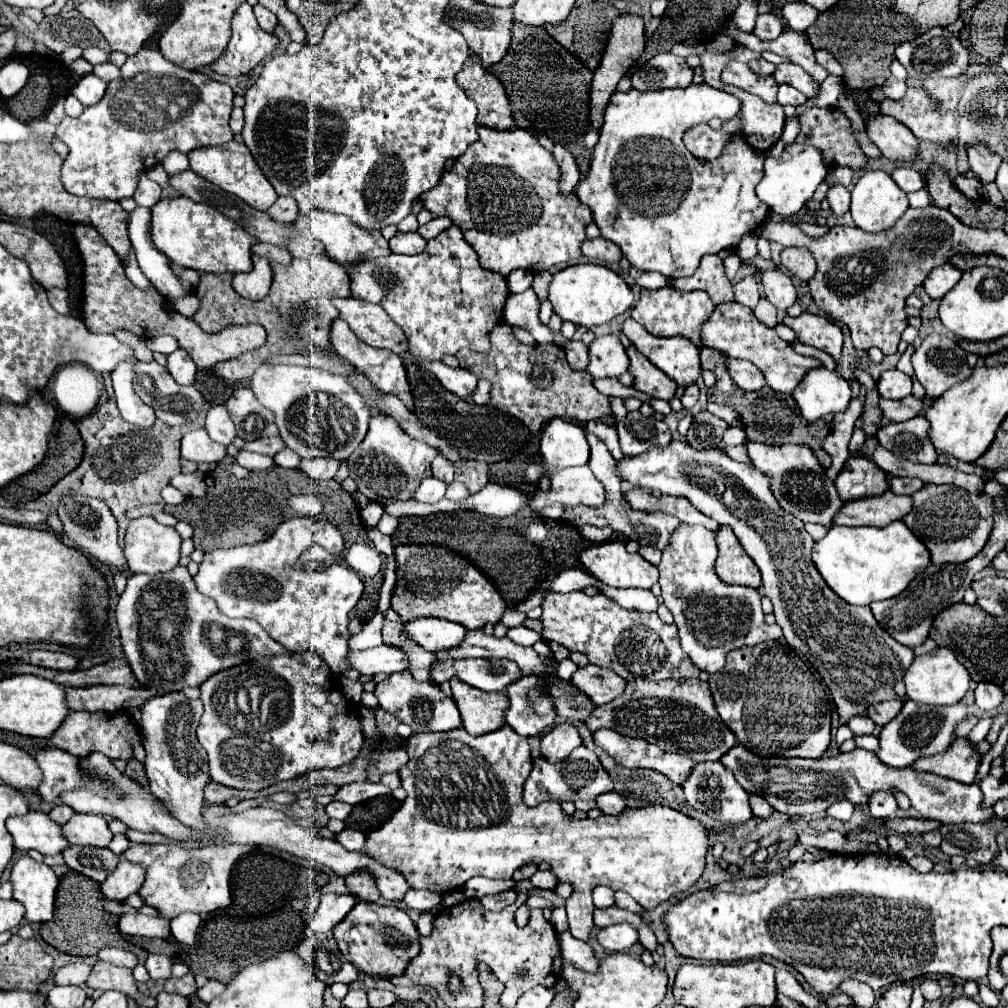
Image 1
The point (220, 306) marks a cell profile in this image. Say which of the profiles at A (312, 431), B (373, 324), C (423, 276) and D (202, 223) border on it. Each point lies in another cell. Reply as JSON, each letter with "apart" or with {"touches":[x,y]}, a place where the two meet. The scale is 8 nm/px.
{"A":{"touches":[254,371]},"B":{"touches":[335,306]},"C":{"touches":[349,280]},"D":{"touches":[218,273]}}

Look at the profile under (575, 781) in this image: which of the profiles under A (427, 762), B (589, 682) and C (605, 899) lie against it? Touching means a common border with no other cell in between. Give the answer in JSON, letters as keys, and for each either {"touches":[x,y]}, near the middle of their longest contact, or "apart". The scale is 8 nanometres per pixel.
{"A":{"touches":[541,802]},"B":"apart","C":"apart"}

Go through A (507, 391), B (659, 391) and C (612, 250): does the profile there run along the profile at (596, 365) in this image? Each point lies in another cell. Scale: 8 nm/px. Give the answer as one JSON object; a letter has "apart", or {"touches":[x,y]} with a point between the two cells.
{"A":{"touches":[589,373]},"B":{"touches":[628,359]},"C":"apart"}

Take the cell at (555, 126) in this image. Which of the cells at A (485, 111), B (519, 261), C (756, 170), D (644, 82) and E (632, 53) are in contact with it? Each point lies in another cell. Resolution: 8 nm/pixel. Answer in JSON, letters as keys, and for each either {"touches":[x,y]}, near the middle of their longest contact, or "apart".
{"A":{"touches":[504,92]},"B":{"touches":[524,129]},"C":{"touches":[589,165]},"D":"apart","E":{"touches":[589,102]}}

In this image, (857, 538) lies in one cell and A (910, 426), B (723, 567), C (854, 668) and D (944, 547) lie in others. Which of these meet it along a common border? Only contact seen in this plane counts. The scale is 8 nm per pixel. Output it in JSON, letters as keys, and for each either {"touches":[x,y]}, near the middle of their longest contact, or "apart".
{"A":"apart","B":"apart","C":{"touches":[829,585]},"D":{"touches":[918,538]}}

